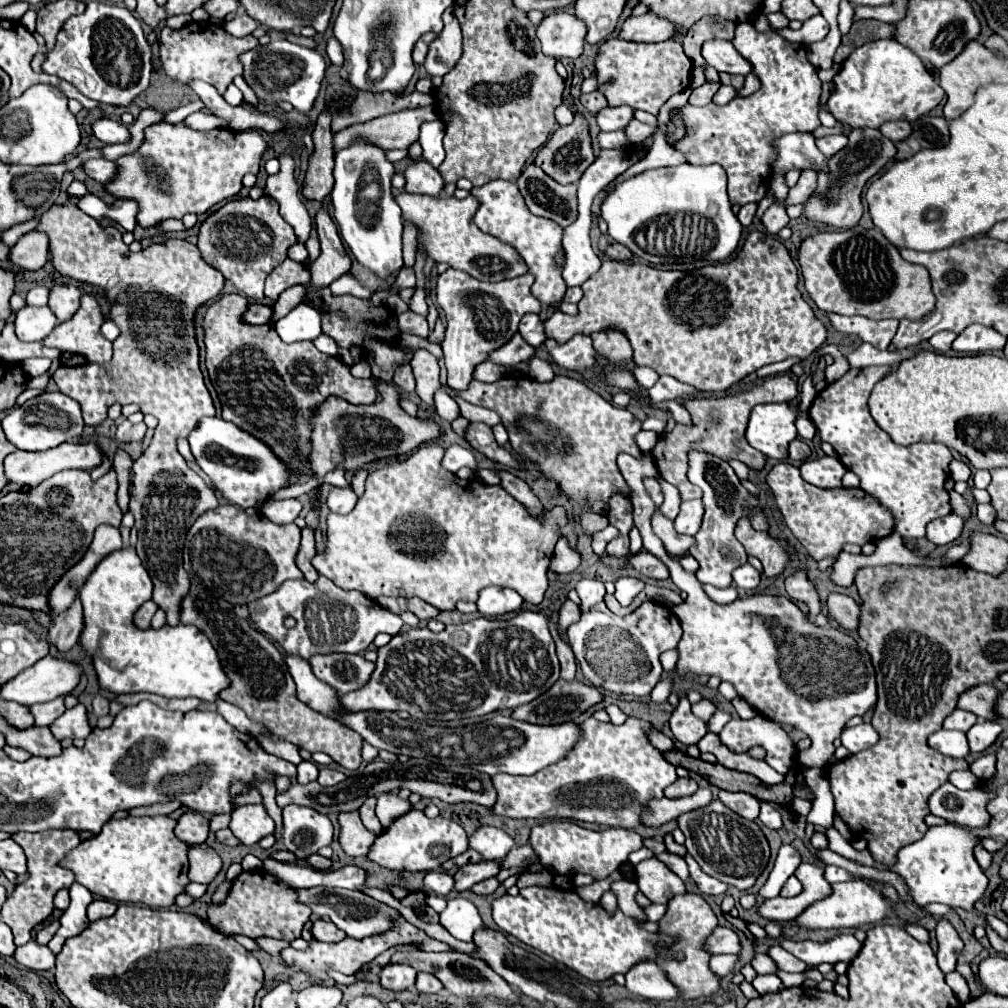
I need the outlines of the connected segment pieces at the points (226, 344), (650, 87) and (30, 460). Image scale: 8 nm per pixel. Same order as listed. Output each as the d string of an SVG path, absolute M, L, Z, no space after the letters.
M232 293L224 295L220 301L210 305L206 319L204 319L204 337L206 337L206 367L212 379L212 385L220 397L222 403L222 419L238 425L240 429L252 433L254 437L262 439L266 445L272 447L272 451L290 463L290 467L296 471L304 471L304 477L296 483L304 481L312 475L308 453L310 453L310 409L324 401L326 395L338 395L354 405L370 405L376 399L376 385L372 379L356 379L350 373L350 367L340 357L330 357L320 353L314 343L294 343L286 345L282 339L278 339L278 333L272 325L250 325L244 323L242 317L248 311L250 301L244 295Z
M612 37L600 45L594 67L596 67L598 91L602 91L610 107L628 105L658 115L660 107L674 93L680 93L690 85L692 61L684 55L682 45L674 41L634 43Z
M62 443L46 451L14 451L4 459L4 477L8 479L8 483L18 483L22 487L24 485L36 487L44 479L64 469L92 469L100 463L100 459L102 459L102 451L94 443Z

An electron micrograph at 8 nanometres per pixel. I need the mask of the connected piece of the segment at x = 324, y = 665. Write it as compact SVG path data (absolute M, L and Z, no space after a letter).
M316 655L314 659L310 659L310 665L314 675L334 687L340 695L364 687L374 673L374 663L366 661L362 655Z

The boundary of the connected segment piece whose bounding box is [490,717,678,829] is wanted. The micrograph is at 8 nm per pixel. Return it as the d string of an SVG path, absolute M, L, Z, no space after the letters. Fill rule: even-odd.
M593 717L582 722L584 729L584 739L570 751L568 757L562 761L526 777L526 775L494 775L492 783L494 789L498 791L498 801L490 811L494 815L510 817L510 819L576 819L576 821L586 821L586 823L600 823L608 827L624 827L624 829L636 829L642 827L642 811L646 811L646 803L650 799L662 799L664 789L672 785L678 775L676 775L676 765L666 761L664 753L656 749L648 741L648 731L656 729L652 723L628 717L624 725L616 727L612 723L602 723ZM586 783L598 783L598 791L586 791L586 789L576 789L576 785Z

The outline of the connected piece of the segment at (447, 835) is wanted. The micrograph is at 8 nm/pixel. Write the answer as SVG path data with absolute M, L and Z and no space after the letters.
M412 809L406 815L400 815L392 821L390 827L382 831L382 835L376 837L368 851L368 859L374 863L396 869L396 871L434 871L438 869L446 859L452 859L468 849L468 837L464 829L444 817L430 819L424 815L424 811Z

